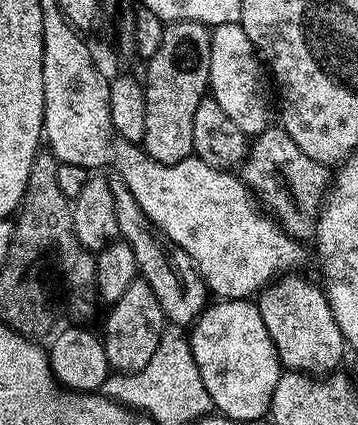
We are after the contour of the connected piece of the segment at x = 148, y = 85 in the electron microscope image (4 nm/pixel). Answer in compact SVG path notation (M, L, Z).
M174 20L165 27L161 45L154 56L146 60L148 69L145 70L144 76L142 75L146 94L146 134L142 147L148 155L155 156L162 164L182 162L185 153L181 150L187 149L192 143L194 110L198 110L198 102L206 99L206 93L209 91L211 41L212 33L209 25L189 20Z

